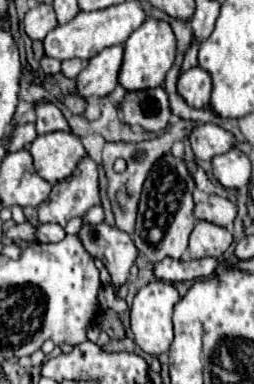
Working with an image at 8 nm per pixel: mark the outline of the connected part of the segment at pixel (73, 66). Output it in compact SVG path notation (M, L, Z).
M78 58L64 60L64 62L62 62L62 74L64 74L66 78L76 78L82 68L84 68L84 66L82 66L82 60L78 60Z

